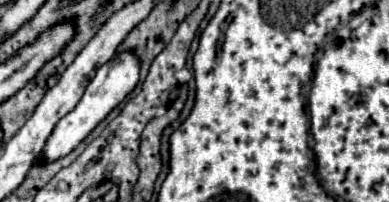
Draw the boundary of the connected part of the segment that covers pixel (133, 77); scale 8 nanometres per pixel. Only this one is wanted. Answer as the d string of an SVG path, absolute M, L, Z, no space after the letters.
M124 50L124 52L116 54L110 62L106 62L96 72L96 76L90 80L78 106L56 124L54 132L50 134L50 138L42 150L44 158L48 162L54 162L54 160L70 154L96 128L96 124L102 122L110 114L110 110L114 110L136 88L138 80L140 80L140 58L136 58L136 54L132 54L132 50Z

